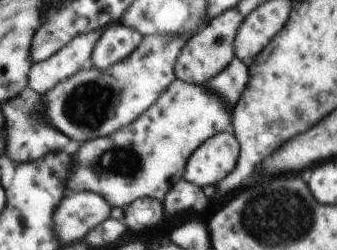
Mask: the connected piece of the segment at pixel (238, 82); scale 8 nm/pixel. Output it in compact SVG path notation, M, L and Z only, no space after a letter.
M235 58L216 78L209 80L203 85L204 90L212 90L222 98L230 107L231 111L249 79L248 64Z

